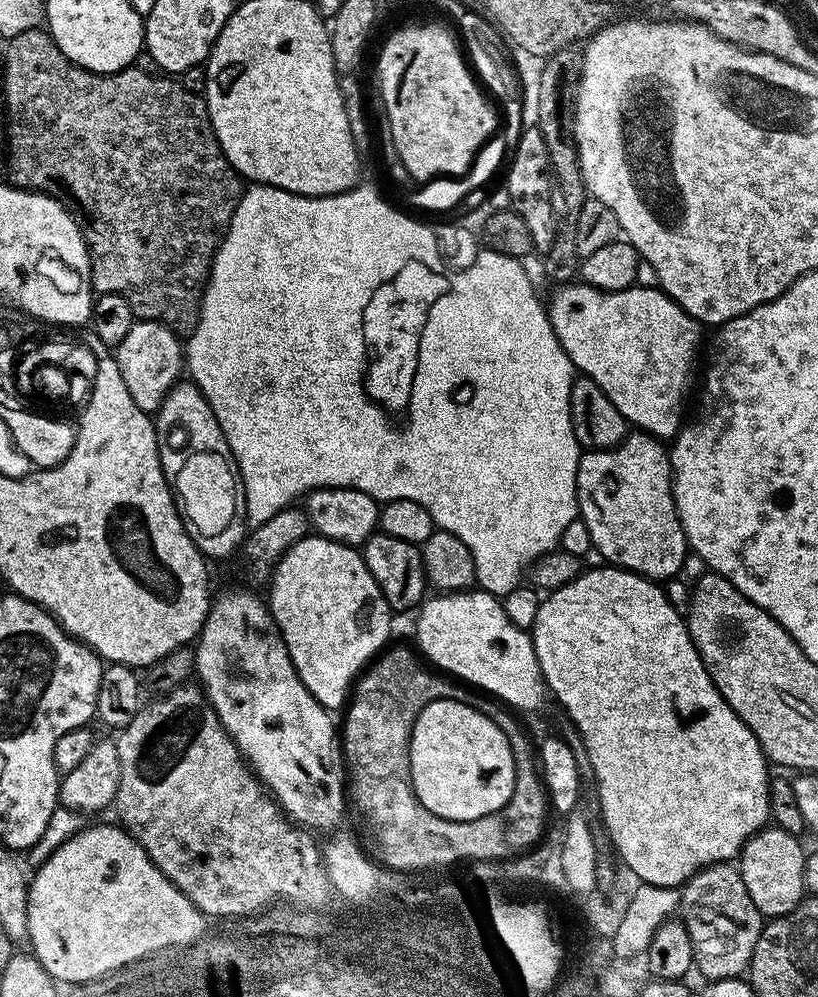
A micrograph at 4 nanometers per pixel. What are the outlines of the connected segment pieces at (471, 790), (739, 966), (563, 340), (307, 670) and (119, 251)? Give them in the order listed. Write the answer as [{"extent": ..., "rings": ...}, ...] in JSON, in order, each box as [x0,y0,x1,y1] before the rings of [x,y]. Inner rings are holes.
[{"extent":[410,700,516,820],"rings":[[[435,700],[418,714],[410,750],[412,785],[416,797],[447,820],[477,820],[499,813],[514,790],[516,763],[512,747],[490,717],[470,704]]]},{"extent":[679,863,766,981],"rings":[[[735,863],[709,864],[688,879],[680,893],[679,915],[690,934],[695,967],[705,981],[743,977],[747,973],[766,917],[750,902]]]},{"extent":[546,282,701,442],"rings":[[[571,282],[557,287],[555,291],[552,301],[550,299],[547,301],[546,311],[552,323],[552,329],[561,346],[566,350],[566,354],[572,359],[572,364],[575,365],[577,373],[589,376],[594,382],[598,382],[598,386],[602,386],[606,398],[610,398],[610,402],[614,402],[614,406],[618,406],[618,410],[626,417],[633,429],[646,432],[649,436],[654,436],[661,442],[668,442],[676,437],[686,420],[686,415],[684,416],[684,395],[688,392],[688,379],[692,376],[692,363],[696,360],[696,347],[700,344],[699,330],[701,331],[701,329],[698,327],[697,321],[693,320],[689,312],[683,312],[659,287],[642,288],[633,286],[621,292],[599,292],[598,289],[591,288],[583,282]]]},{"extent":[268,534,394,710],"rings":[[[309,534],[303,539],[294,542],[281,559],[276,563],[276,569],[273,572],[271,581],[268,586],[270,590],[270,598],[268,597],[269,611],[274,617],[276,626],[283,638],[284,644],[287,646],[287,652],[291,656],[291,660],[295,664],[296,673],[303,680],[303,684],[310,690],[312,696],[319,704],[329,710],[340,709],[345,705],[349,695],[349,688],[355,681],[355,678],[361,673],[361,670],[387,645],[386,640],[390,636],[392,628],[392,619],[394,613],[389,603],[386,602],[385,596],[381,592],[381,588],[374,581],[373,575],[370,574],[369,567],[366,566],[363,553],[356,549],[353,545],[338,543],[337,540],[328,540],[323,536]]]},{"extent":[4,27,245,334],"rings":[[[43,27],[17,31],[16,36],[7,41],[8,53],[4,56],[4,104],[8,107],[8,176],[17,188],[51,193],[52,188],[64,188],[80,203],[80,208],[92,219],[92,229],[86,232],[92,253],[92,286],[97,293],[121,295],[129,303],[136,320],[157,320],[167,324],[177,334],[191,334],[200,320],[200,301],[204,298],[204,285],[212,270],[212,259],[216,249],[228,230],[234,210],[245,185],[232,163],[224,157],[222,146],[212,129],[208,116],[208,106],[203,95],[191,92],[179,84],[179,79],[164,74],[143,72],[139,66],[123,68],[121,72],[91,72],[66,58],[62,50]]]}]

